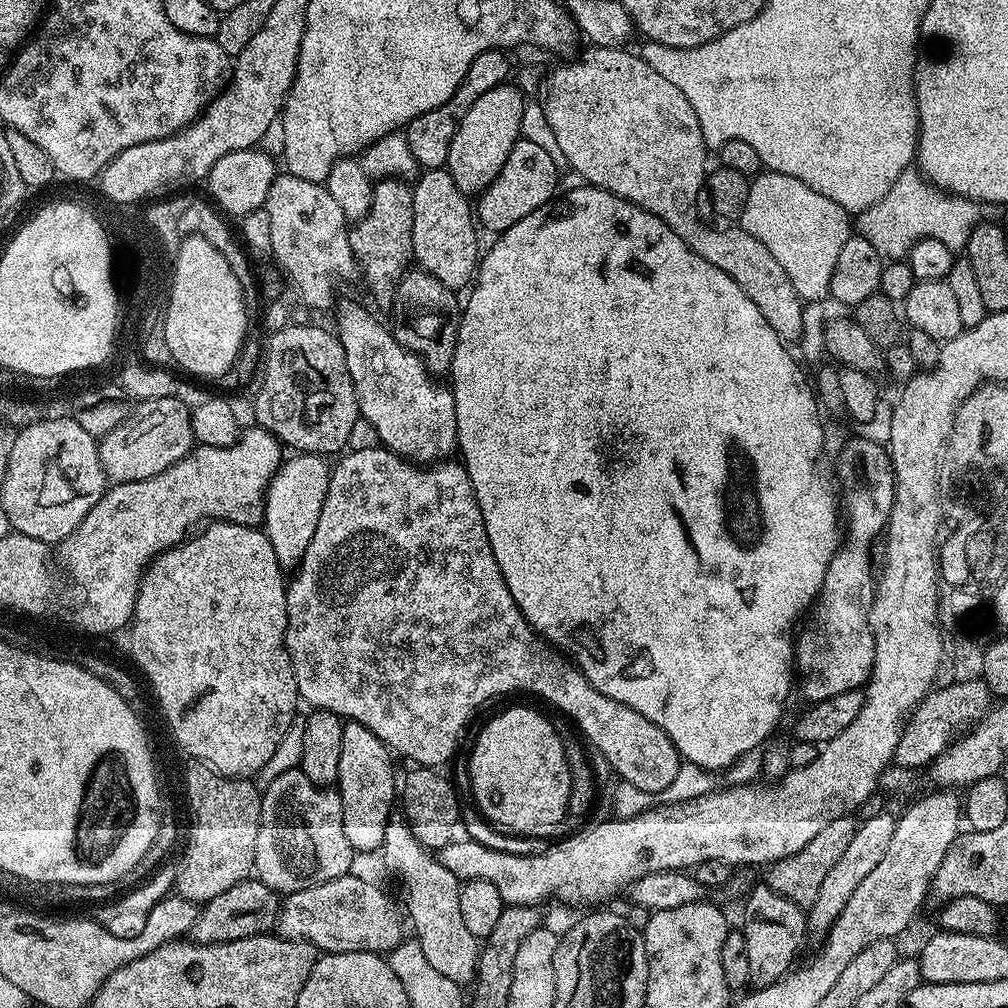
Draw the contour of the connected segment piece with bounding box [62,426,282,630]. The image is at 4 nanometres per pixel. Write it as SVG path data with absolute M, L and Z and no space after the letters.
M245 427L232 445L201 444L174 462L174 466L162 470L162 474L154 474L154 478L125 484L116 482L105 491L104 497L92 507L90 514L86 514L86 518L82 518L80 525L64 540L62 559L64 564L68 564L70 575L76 576L78 581L76 621L79 624L93 630L117 628L116 624L127 625L132 619L132 611L136 609L136 595L140 589L142 573L155 557L185 535L184 527L187 524L205 519L204 521L225 520L231 524L256 526L263 521L267 488L282 463L282 445L264 428L251 427Z

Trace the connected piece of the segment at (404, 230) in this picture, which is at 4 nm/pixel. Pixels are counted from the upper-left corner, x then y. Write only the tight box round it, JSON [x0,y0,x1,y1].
[348,178,414,310]

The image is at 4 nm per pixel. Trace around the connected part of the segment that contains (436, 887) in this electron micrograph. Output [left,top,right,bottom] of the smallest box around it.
[378,822,481,986]

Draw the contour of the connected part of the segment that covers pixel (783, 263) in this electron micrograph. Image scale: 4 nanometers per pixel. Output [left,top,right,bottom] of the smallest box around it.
[738,171,852,301]

